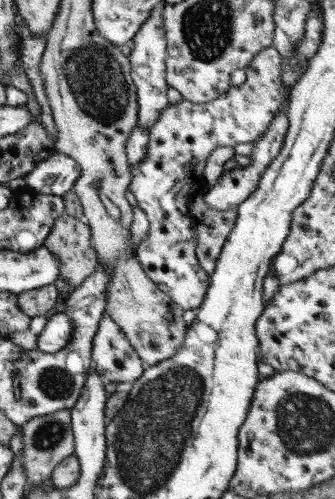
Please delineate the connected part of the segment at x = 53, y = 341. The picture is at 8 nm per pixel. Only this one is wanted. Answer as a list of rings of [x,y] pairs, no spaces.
[[[52,312],[47,315],[44,328],[37,335],[36,349],[44,353],[56,353],[69,343],[72,335],[72,323],[64,312]]]

